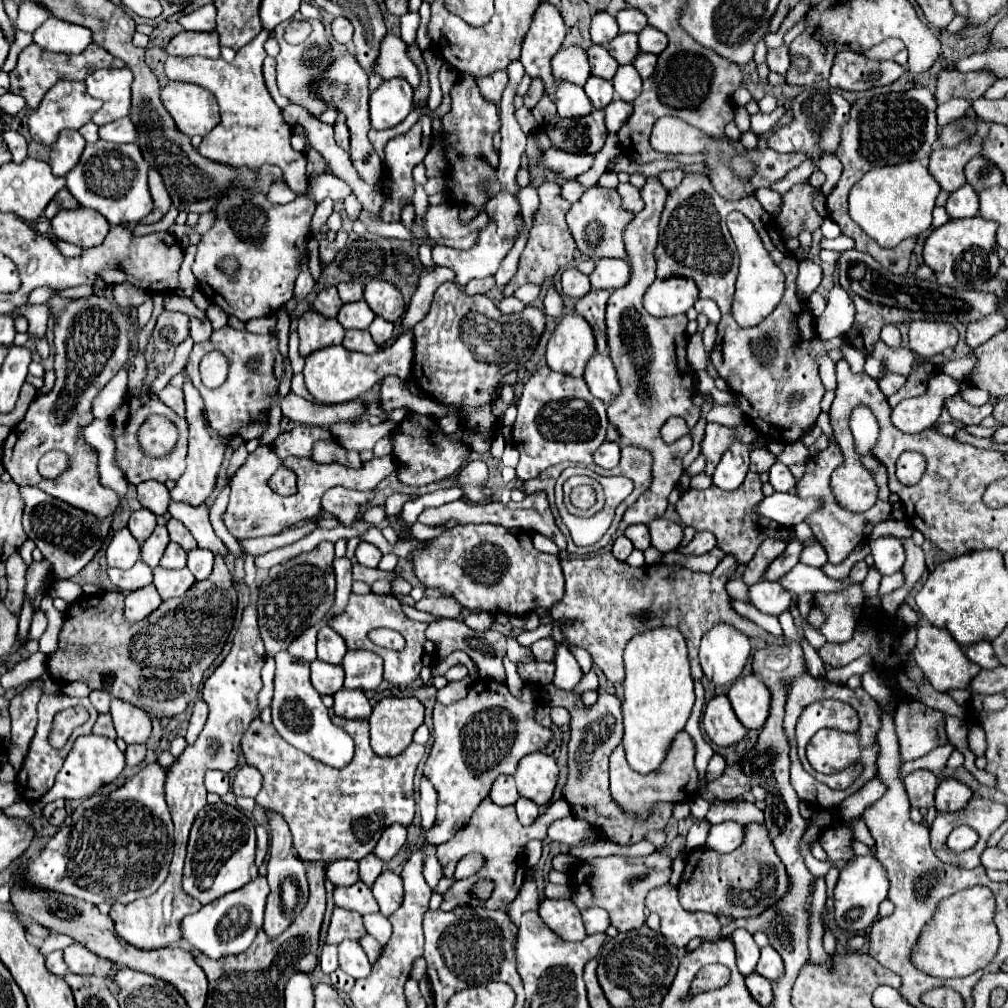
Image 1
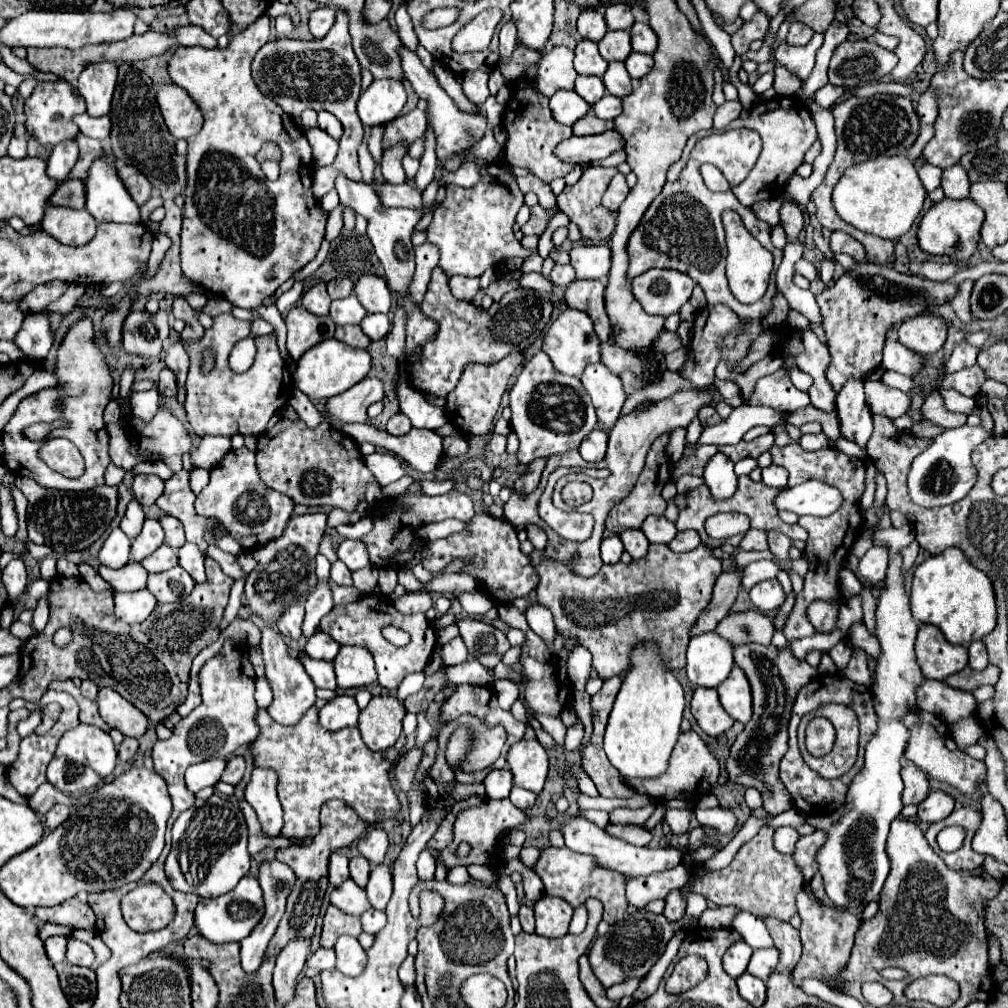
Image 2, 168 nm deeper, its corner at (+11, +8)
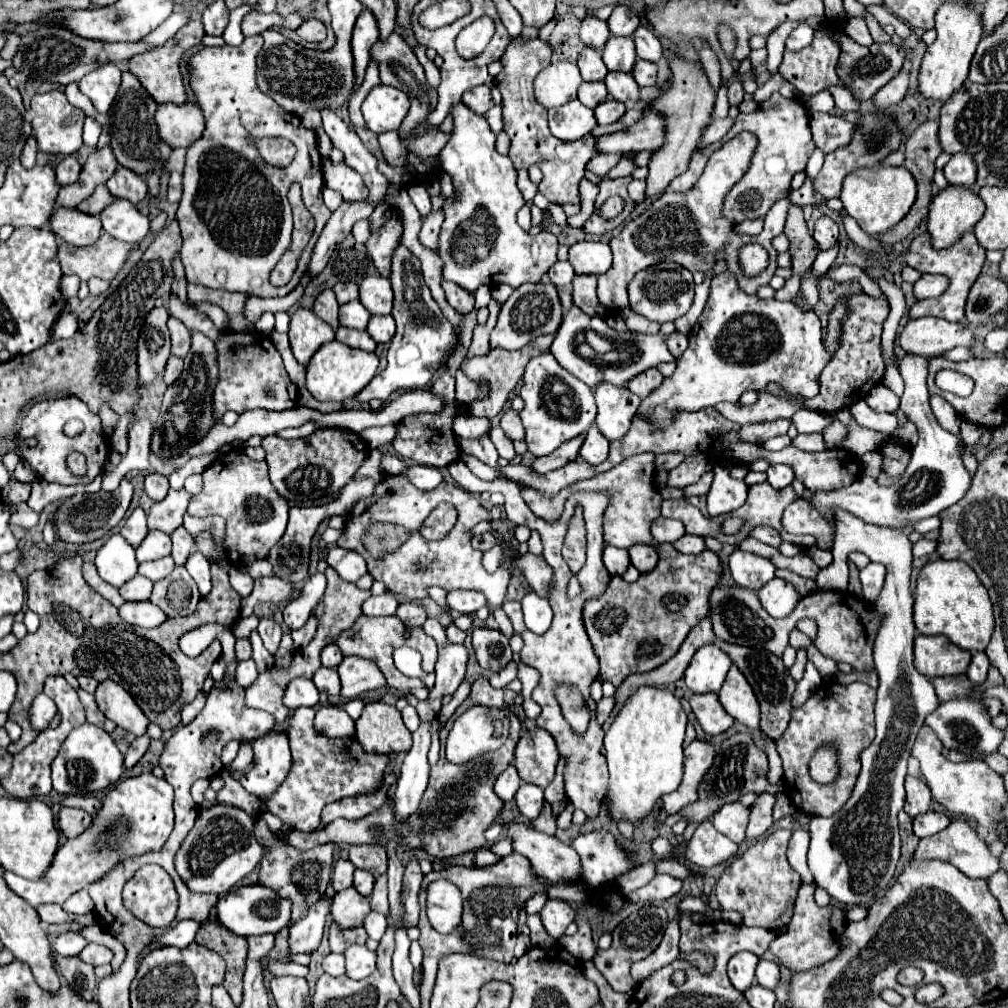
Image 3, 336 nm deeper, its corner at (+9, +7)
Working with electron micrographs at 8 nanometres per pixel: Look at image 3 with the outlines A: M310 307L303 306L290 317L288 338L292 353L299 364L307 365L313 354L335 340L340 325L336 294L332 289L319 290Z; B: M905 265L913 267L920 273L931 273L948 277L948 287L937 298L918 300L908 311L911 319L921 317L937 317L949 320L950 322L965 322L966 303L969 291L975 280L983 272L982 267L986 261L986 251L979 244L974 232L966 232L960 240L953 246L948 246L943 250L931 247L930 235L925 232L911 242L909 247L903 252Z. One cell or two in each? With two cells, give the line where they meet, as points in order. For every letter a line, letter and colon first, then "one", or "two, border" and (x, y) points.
A: two, border (310, 307), (318, 317), (335, 331)
B: one

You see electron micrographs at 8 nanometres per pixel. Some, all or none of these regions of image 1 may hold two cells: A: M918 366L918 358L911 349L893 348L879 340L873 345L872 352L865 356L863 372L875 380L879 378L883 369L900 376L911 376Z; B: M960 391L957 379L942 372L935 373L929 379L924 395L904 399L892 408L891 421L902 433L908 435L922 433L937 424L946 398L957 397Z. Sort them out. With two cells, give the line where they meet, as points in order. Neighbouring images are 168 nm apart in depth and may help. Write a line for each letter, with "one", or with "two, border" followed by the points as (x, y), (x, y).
A: one
B: one

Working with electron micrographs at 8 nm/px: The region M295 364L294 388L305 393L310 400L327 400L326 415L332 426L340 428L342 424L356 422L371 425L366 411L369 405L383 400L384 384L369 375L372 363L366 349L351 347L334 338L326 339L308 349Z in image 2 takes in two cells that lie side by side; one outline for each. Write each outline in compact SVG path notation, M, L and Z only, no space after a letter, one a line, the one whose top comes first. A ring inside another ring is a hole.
M334 338L321 341L308 349L295 364L296 369L292 374L294 388L305 393L310 400L329 400L330 397L348 392L349 388L360 384L364 378L369 376L372 366L371 357L366 349L351 347Z
M369 375L348 392L330 397L326 403L326 415L332 426L340 428L342 424L356 422L371 425L366 411L369 405L383 400L383 385L380 379Z

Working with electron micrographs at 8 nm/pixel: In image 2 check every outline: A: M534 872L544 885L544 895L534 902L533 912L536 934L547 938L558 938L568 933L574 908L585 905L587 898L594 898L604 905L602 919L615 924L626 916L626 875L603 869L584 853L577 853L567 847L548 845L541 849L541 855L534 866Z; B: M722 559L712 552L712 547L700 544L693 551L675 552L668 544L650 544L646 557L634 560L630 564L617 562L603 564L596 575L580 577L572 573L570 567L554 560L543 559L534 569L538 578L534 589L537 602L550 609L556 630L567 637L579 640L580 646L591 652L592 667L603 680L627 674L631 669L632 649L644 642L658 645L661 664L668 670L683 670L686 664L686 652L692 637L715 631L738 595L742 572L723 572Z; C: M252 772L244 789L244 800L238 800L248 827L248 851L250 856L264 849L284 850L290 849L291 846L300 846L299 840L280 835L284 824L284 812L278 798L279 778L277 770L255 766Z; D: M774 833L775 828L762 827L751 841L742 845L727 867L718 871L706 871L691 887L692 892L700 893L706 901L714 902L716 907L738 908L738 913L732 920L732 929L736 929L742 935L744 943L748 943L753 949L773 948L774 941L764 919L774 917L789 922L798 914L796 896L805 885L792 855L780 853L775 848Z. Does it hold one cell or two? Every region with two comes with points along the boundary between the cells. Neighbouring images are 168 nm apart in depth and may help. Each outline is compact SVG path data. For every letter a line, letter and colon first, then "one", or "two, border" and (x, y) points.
A: two, border (544, 894), (563, 898), (573, 908)
B: two, border (722, 571), (714, 583), (708, 603), (689, 630), (690, 637)
C: two, border (244, 800), (254, 810), (262, 830), (268, 836), (279, 834)
D: two, border (738, 910), (747, 910), (763, 919)

